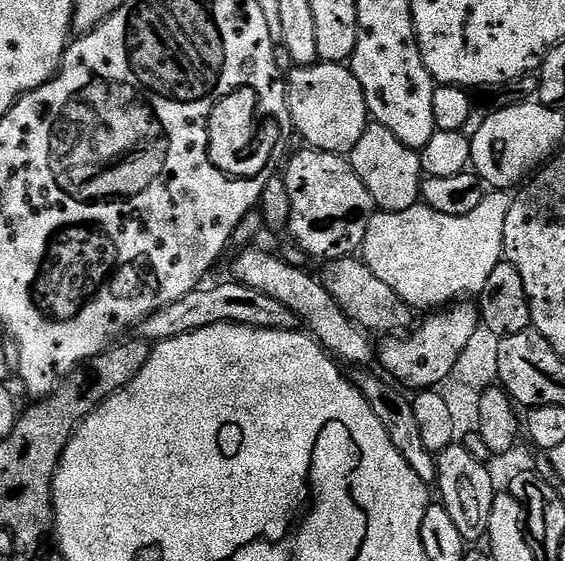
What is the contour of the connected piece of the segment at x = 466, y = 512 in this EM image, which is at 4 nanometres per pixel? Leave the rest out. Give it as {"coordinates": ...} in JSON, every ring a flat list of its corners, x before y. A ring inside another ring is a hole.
{"coordinates":[[452,445,438,452,438,498,443,507,453,517,461,537,469,545,479,545,486,540,489,529,489,513,493,513,493,501,497,494,495,483,491,480,488,464,477,461,469,449,461,445]]}

